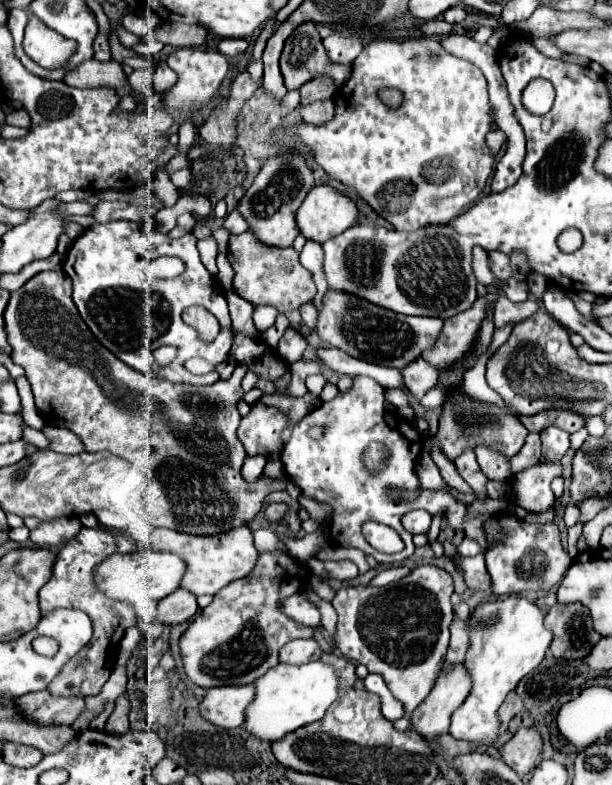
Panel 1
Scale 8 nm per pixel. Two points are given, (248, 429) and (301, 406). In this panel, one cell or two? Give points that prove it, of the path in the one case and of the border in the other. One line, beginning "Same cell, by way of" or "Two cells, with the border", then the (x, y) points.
Two cells, with the border (259, 401), (266, 405), (274, 406), (277, 409), (281, 409), (291, 419), (291, 425), (286, 430), (283, 430), (281, 436), (281, 440), (284, 443)

